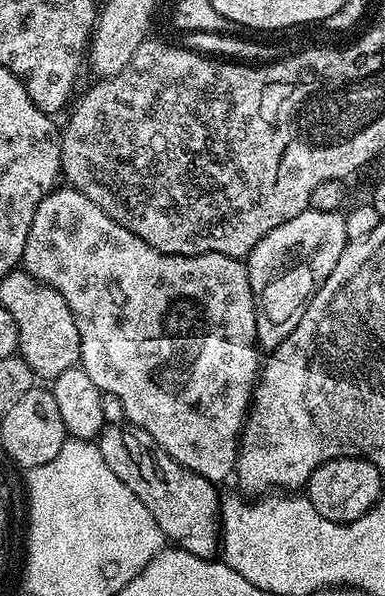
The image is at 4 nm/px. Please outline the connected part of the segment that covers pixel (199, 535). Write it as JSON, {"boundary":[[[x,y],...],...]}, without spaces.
{"boundary":[[[114,423],[105,426],[98,436],[98,446],[106,465],[114,469],[114,477],[150,509],[150,517],[158,521],[165,540],[203,559],[213,558],[220,546],[220,504],[217,484],[206,481],[198,473],[178,465],[141,427]]]}

